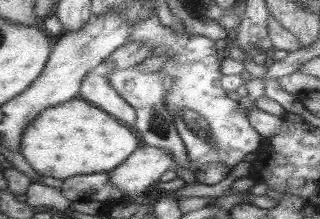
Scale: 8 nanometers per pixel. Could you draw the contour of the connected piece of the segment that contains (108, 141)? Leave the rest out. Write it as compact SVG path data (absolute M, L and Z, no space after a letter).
M78 97L51 106L29 122L20 136L19 152L39 176L67 179L74 175L111 172L137 146L141 145L135 131L115 121L101 108Z

